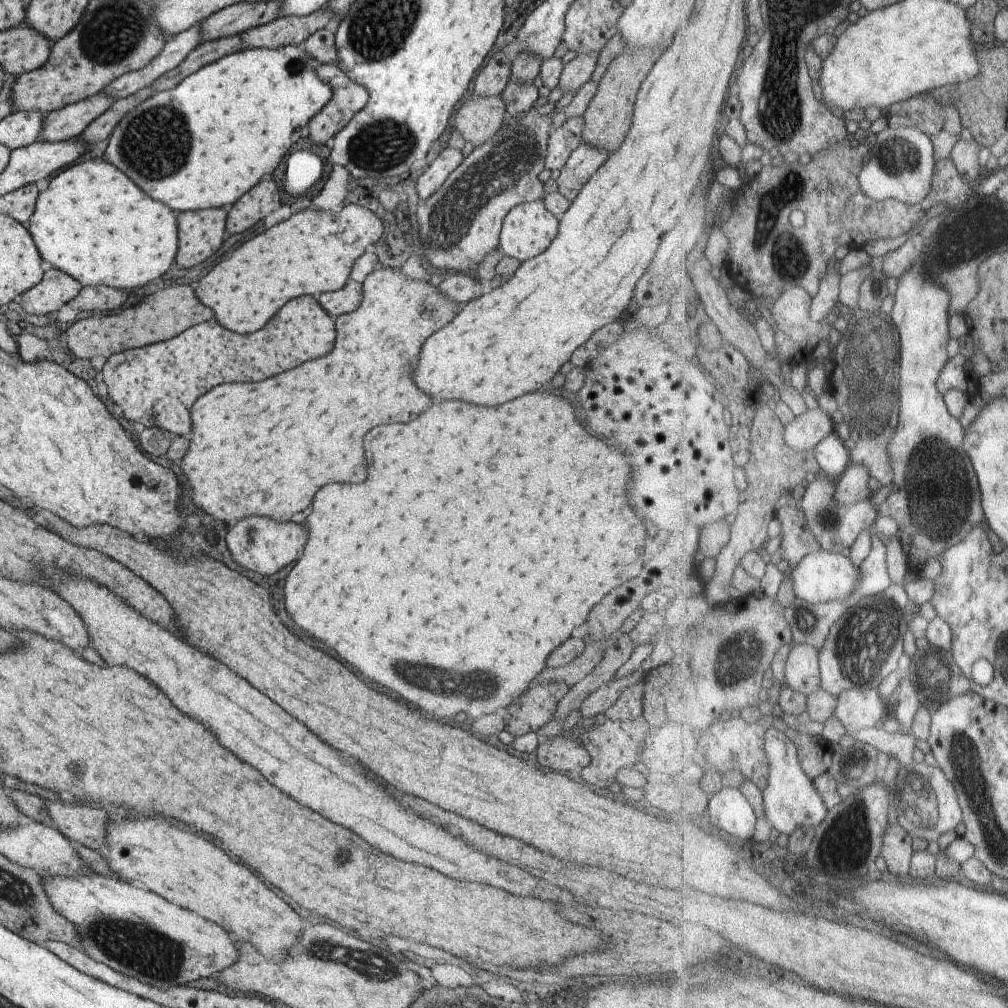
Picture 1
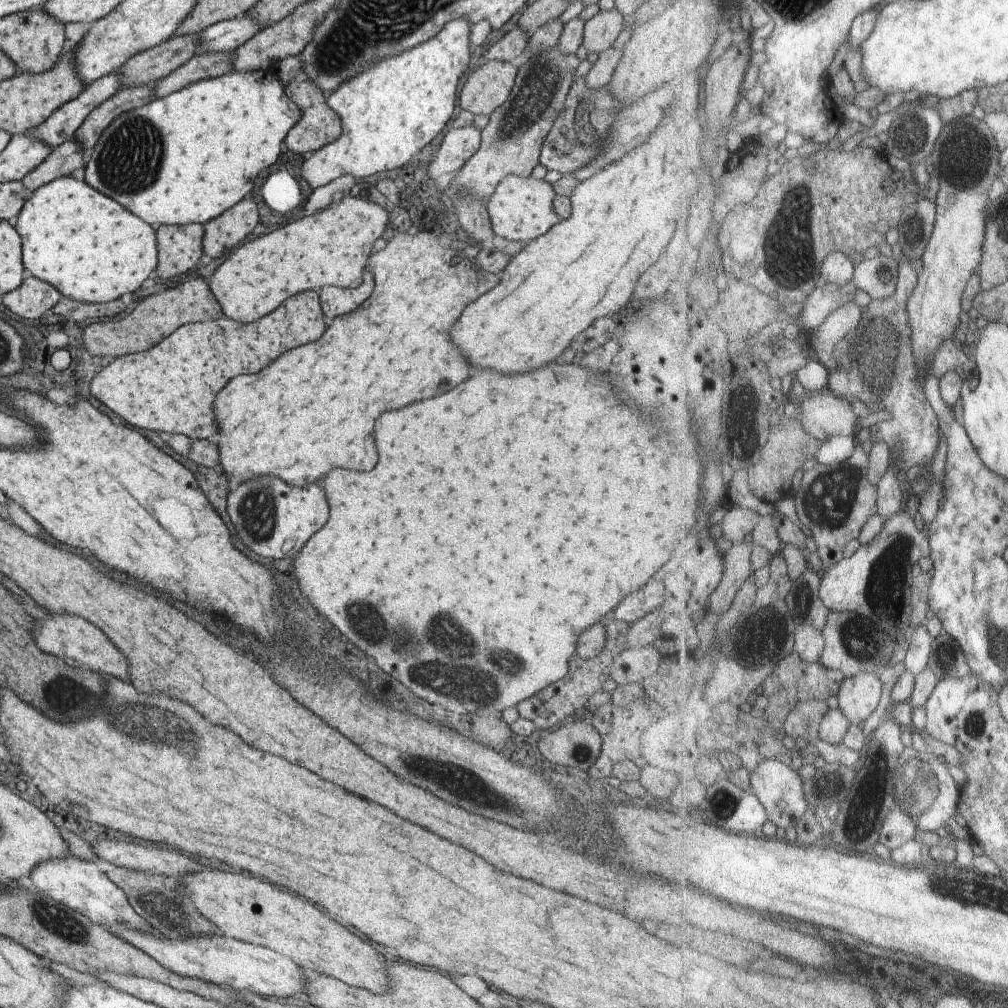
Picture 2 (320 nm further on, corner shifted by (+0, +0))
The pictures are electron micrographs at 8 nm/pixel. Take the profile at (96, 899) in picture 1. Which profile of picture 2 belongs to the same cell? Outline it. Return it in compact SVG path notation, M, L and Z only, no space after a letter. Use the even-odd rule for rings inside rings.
M122 923L111 928L111 933L178 975L199 979L231 990L255 992L261 996L275 996L275 998L290 996L303 998L304 996L304 983L308 972L291 959L259 945L219 935L203 937L196 935L186 939L171 939L163 937L161 934L159 937L152 937L138 930L130 929Z

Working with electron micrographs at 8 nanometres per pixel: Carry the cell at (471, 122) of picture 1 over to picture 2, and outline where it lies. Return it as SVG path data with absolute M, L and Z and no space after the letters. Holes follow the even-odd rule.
M480 60L459 90L460 107L473 115L490 115L505 102L515 75L516 68L509 61Z

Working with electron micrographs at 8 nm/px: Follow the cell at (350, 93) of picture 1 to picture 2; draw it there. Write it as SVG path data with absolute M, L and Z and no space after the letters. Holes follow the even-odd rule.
M301 76L299 79L291 80L283 86L283 90L286 97L300 110L299 120L287 131L283 139L284 150L305 157L339 136L341 130L339 117L328 107L325 94L309 79Z

